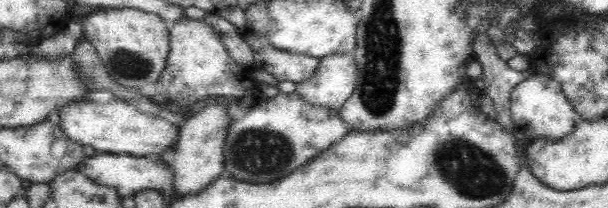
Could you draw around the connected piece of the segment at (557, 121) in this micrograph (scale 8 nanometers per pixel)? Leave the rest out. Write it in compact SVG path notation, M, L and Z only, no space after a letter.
M529 77L513 88L510 101L513 124L523 130L526 138L547 137L559 140L571 134L578 119L571 103L561 90L561 85L555 80L541 80L541 78Z

